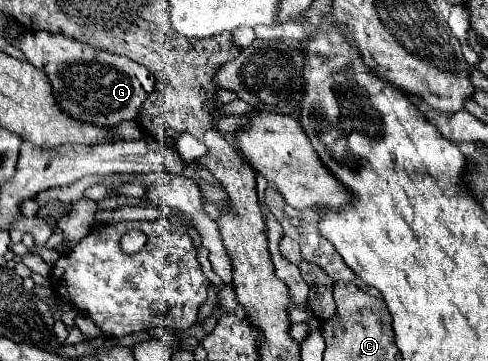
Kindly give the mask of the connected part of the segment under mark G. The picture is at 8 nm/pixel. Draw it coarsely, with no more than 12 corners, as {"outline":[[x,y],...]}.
{"outline":[[51,31],[27,61],[77,121],[135,119],[155,89],[145,67]]}

